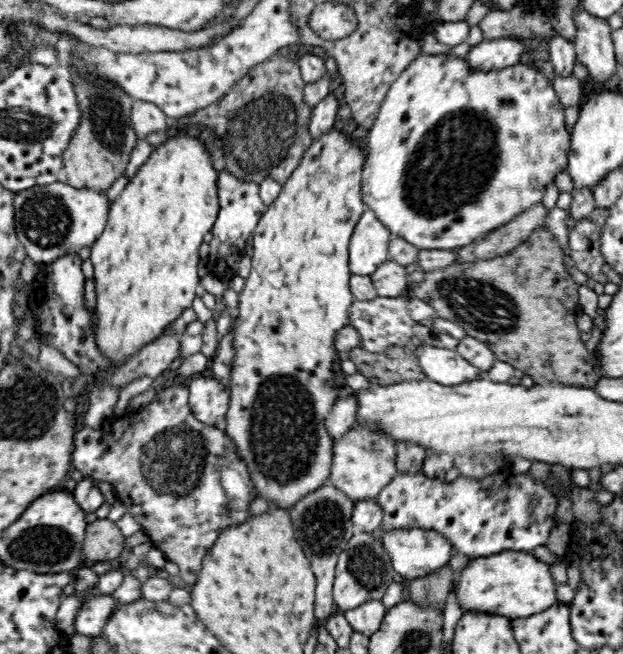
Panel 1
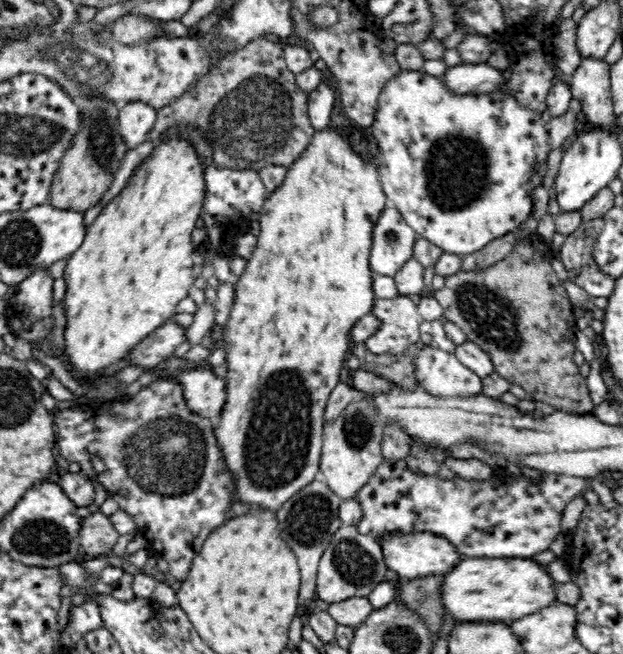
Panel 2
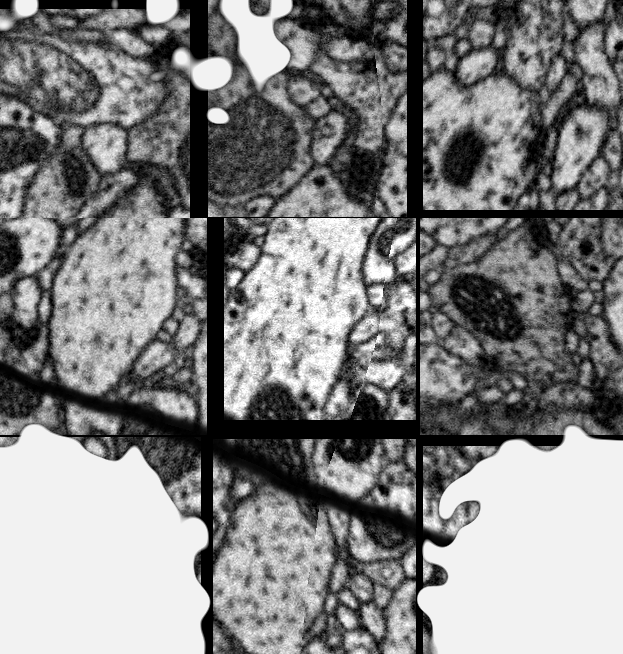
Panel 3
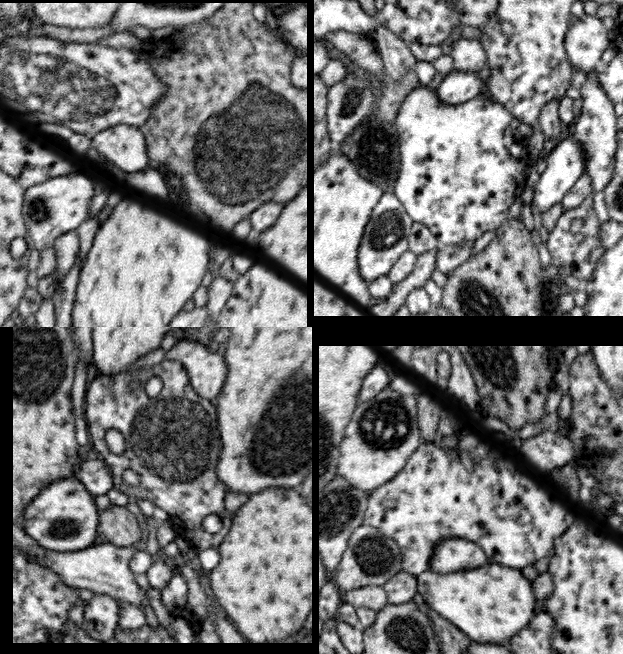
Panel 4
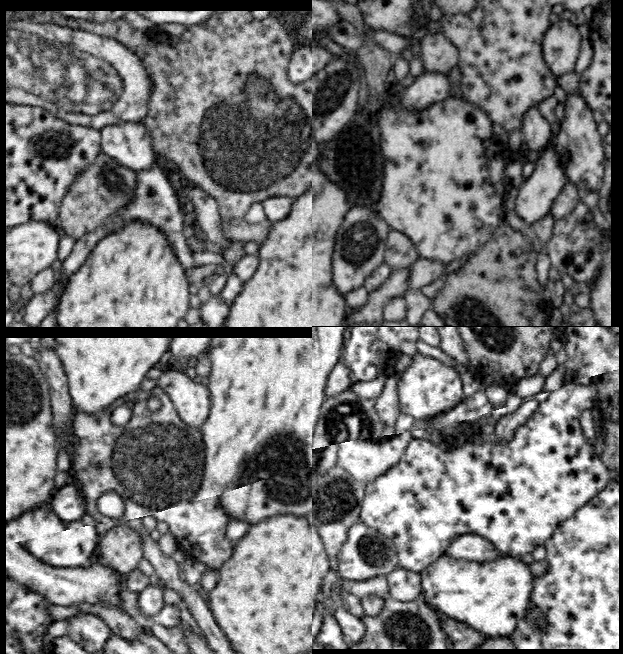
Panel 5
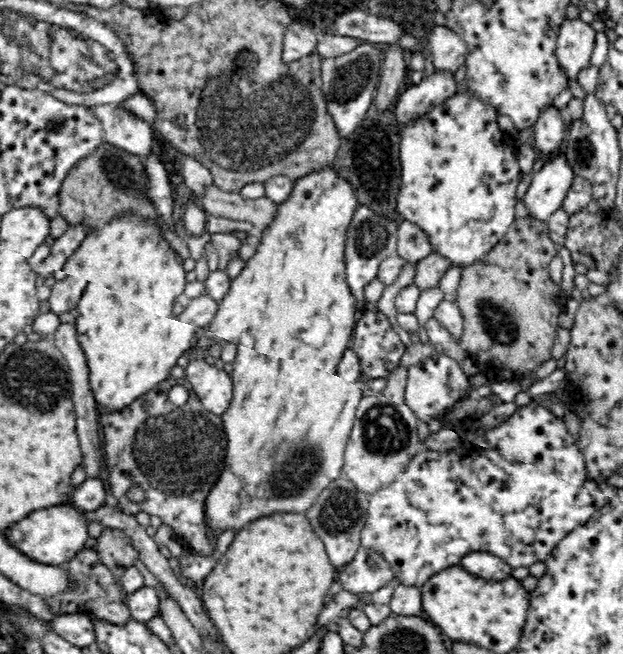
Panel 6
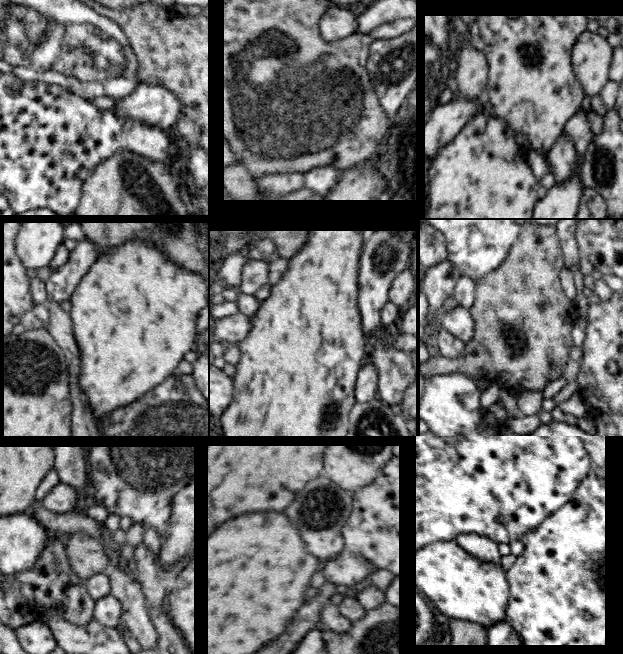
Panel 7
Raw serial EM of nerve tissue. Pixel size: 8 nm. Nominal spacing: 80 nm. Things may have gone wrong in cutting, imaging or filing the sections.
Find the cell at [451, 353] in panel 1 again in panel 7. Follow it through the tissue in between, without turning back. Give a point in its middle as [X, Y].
[450, 406]

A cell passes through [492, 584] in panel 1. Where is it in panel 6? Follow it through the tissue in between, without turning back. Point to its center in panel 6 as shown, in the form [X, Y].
[490, 616]

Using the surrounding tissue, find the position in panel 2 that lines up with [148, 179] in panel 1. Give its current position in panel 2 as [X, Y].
[134, 179]

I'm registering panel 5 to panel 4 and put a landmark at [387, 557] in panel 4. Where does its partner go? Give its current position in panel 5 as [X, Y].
[389, 553]

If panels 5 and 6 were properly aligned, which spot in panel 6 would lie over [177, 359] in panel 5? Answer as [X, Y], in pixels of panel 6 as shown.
[199, 350]

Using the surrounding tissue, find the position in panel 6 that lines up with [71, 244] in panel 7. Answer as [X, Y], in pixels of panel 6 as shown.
[52, 237]

